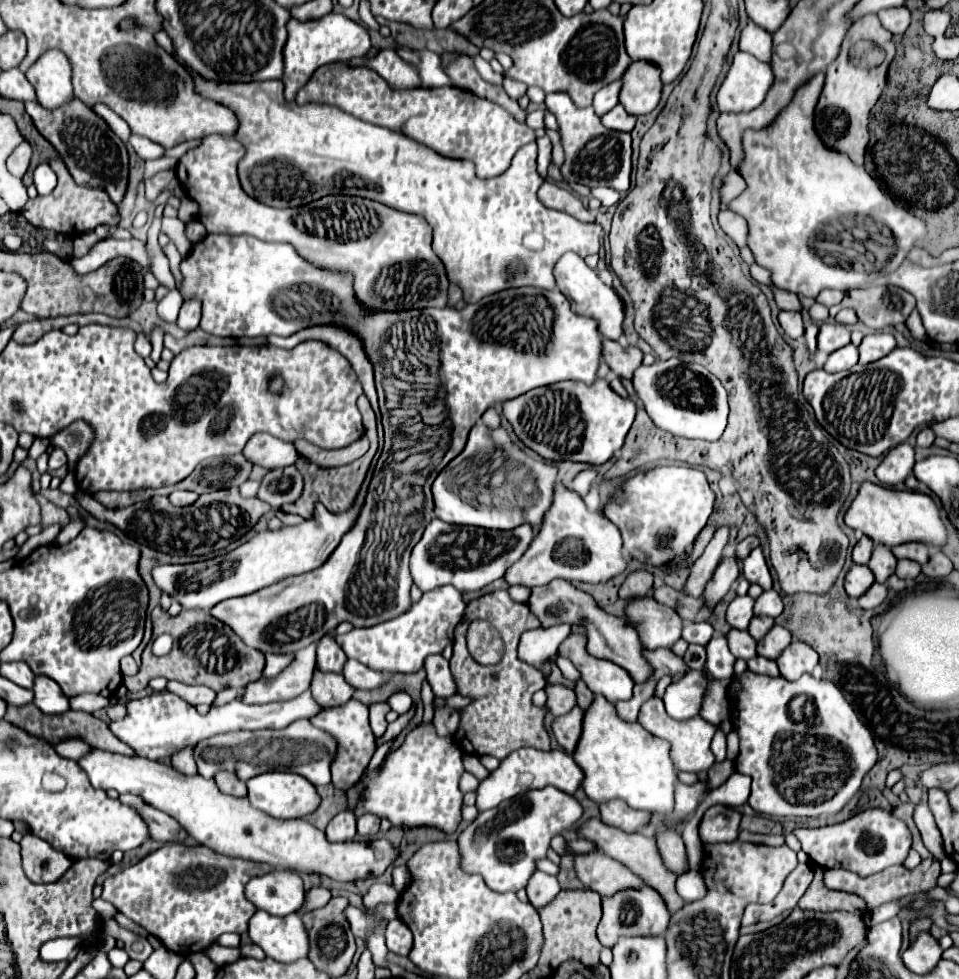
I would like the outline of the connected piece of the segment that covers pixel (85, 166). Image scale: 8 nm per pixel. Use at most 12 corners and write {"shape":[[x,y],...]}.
{"shape":[[26,102],[80,186],[114,204],[128,188],[126,144],[84,102]]}

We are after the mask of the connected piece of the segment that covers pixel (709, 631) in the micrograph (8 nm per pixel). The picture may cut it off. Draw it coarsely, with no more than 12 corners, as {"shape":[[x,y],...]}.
{"shape":[[712,624],[684,626],[682,638],[706,646],[714,634]]}

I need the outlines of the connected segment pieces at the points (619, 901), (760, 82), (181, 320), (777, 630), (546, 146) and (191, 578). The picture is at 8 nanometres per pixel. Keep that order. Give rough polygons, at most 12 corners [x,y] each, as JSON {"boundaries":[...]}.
{"boundaries":[[[648,886],[602,898],[598,940],[664,936],[670,912]],[[738,52],[718,90],[720,112],[758,108],[776,76]],[[186,298],[178,326],[194,330],[200,322],[200,302]],[[774,626],[762,642],[758,654],[778,660],[790,646],[792,636],[786,628]],[[542,136],[538,142],[538,174],[548,176],[552,160],[550,138]],[[354,512],[260,532],[226,556],[152,570],[184,610],[322,566]]]}

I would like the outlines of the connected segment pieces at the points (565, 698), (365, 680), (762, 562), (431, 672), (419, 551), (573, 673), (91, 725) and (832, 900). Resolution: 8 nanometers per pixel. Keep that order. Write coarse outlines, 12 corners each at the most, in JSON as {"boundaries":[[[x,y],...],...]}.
{"boundaries":[[[548,684],[548,708],[554,716],[568,714],[576,702],[574,690]],[[348,660],[342,674],[358,690],[376,690],[390,674]],[[754,548],[742,570],[748,582],[772,588],[772,576],[762,548]],[[428,656],[424,670],[436,698],[458,694],[448,660]],[[434,518],[414,546],[422,592],[480,590],[534,540],[530,524],[478,534]],[[557,656],[556,664],[568,682],[578,682],[580,672],[568,658]],[[34,704],[8,706],[4,720],[58,744],[70,738],[92,748],[136,756],[86,712],[42,714]],[[824,868],[798,904],[816,912],[866,912],[862,898],[826,888]]]}

